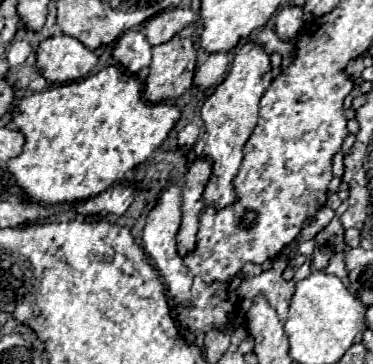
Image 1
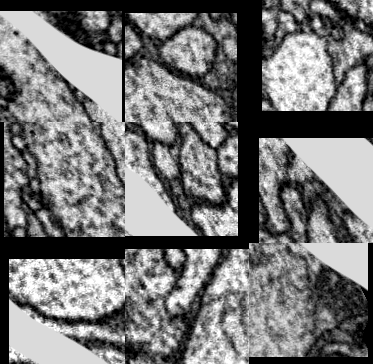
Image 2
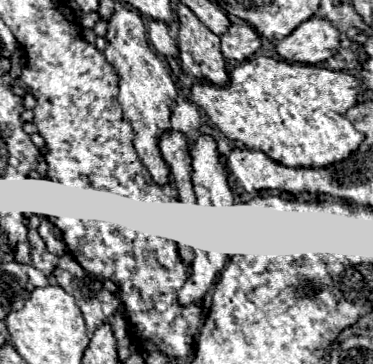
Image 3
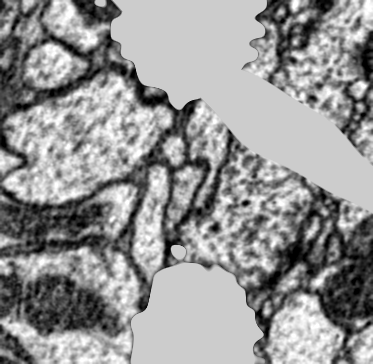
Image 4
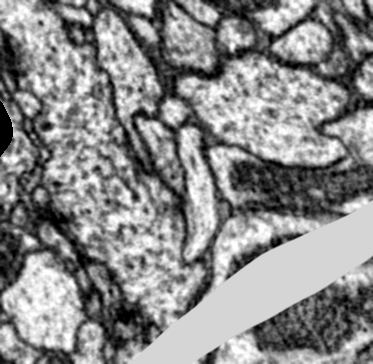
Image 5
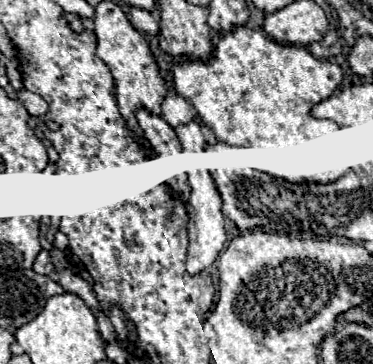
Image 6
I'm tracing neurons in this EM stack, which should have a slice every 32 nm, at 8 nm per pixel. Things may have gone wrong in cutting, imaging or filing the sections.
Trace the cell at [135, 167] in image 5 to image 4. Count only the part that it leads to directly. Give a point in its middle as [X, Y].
[236, 246]

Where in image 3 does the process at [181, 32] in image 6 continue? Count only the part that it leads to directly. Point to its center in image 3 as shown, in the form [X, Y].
[200, 47]

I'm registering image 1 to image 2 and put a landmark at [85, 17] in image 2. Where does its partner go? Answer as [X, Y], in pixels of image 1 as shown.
[297, 20]

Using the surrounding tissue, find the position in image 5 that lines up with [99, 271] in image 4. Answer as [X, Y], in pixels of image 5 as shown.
[247, 234]

